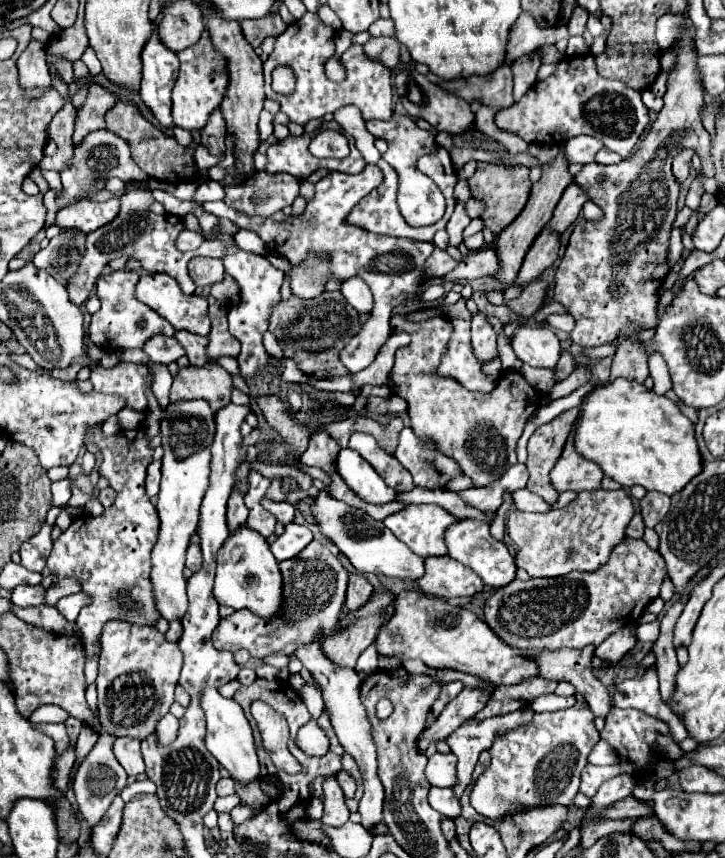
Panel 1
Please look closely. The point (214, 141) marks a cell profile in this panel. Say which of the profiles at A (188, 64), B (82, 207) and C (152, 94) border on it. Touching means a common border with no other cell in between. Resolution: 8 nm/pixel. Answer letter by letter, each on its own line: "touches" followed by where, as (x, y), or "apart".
A: touches (208, 118)
B: apart
C: apart

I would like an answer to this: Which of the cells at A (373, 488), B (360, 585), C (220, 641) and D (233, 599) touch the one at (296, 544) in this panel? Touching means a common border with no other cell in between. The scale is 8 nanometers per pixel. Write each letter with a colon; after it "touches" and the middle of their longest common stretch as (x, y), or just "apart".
A: apart
B: apart
C: touches (298, 553)
D: touches (273, 554)

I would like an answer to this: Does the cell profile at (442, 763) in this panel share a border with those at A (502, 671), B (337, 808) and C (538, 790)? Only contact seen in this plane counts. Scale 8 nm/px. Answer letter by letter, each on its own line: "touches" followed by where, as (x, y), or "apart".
A: apart
B: apart
C: apart

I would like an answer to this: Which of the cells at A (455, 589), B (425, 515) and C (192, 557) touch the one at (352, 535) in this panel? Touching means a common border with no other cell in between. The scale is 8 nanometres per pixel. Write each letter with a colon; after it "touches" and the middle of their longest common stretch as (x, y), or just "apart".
A: touches (424, 571)
B: touches (401, 541)
C: apart

